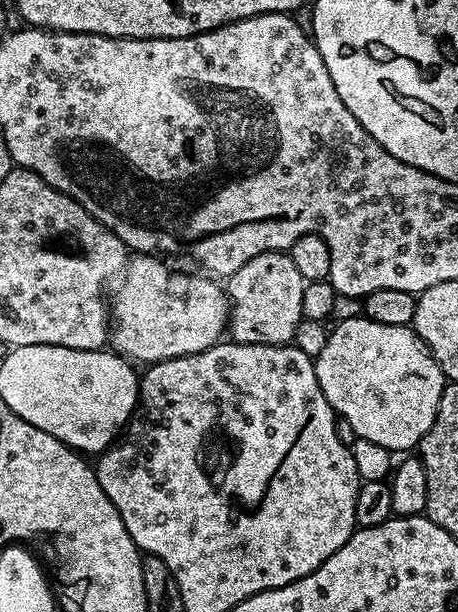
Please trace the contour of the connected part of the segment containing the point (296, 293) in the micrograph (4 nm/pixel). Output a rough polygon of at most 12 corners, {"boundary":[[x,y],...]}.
{"boundary":[[286,251],[229,276],[228,332],[290,344],[304,280]]}

